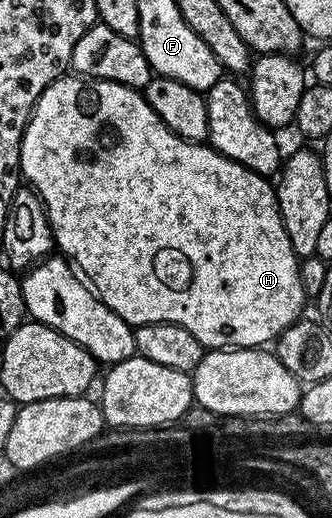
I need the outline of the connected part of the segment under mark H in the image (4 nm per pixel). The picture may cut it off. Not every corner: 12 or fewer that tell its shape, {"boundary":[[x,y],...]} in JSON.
{"boundary":[[64,75],[19,148],[134,327],[274,342],[305,302],[260,173]]}

